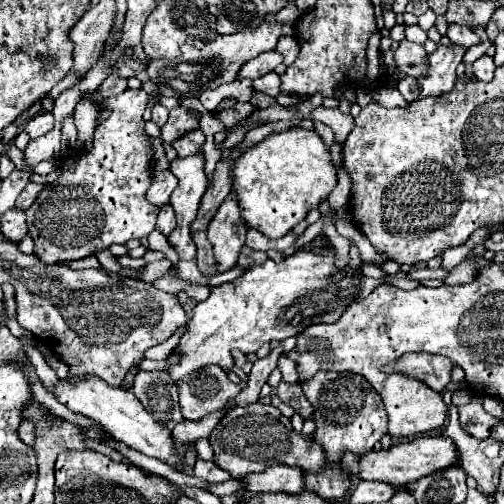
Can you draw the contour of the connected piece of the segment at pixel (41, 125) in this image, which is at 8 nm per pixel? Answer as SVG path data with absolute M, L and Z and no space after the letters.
M42 111L42 113L38 113L36 117L32 117L32 119L24 125L24 131L26 131L32 139L38 139L38 137L46 135L52 127L54 127L54 117L52 117L52 113Z

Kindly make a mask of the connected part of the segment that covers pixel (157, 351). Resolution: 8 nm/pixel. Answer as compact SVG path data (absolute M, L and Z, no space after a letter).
M179 327L175 333L164 343L151 347L144 352L143 359L165 360L179 344L186 327Z

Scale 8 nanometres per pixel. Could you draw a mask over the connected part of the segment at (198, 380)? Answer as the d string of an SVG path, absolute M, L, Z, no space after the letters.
M208 365L206 369L198 369L198 373L190 373L190 377L182 377L178 385L178 405L184 419L200 421L204 415L222 409L228 399L240 393L240 385L228 379L224 369L218 365Z

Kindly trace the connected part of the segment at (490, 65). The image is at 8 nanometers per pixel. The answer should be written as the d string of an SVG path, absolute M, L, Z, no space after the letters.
M482 55L478 61L474 61L472 69L474 69L474 75L476 75L476 79L480 79L480 81L492 81L496 65L494 65L494 59L492 59L492 57L488 57L488 55Z

